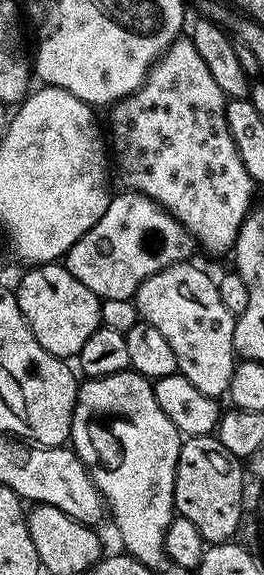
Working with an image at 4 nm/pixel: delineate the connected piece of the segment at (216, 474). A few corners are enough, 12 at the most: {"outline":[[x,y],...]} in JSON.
{"outline":[[217,436],[187,437],[174,509],[207,544],[242,515],[243,463]]}

